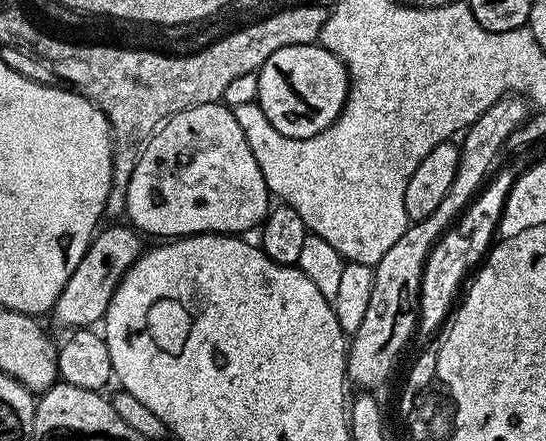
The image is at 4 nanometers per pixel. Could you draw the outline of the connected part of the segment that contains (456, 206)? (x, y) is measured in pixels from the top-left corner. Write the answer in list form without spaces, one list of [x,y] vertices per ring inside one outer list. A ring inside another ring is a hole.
[[[520,95],[504,97],[499,99],[499,103],[487,107],[487,111],[483,111],[483,115],[479,115],[479,119],[475,119],[475,123],[464,130],[460,138],[461,158],[455,183],[451,183],[451,191],[447,191],[443,203],[439,203],[439,207],[435,207],[435,211],[431,211],[427,219],[412,222],[409,229],[403,231],[403,236],[389,248],[387,255],[379,259],[373,269],[371,303],[367,303],[367,315],[363,315],[359,331],[351,335],[347,345],[347,377],[352,384],[354,381],[358,385],[358,390],[376,390],[376,385],[383,384],[392,375],[397,356],[404,351],[409,336],[415,333],[419,325],[421,276],[425,273],[429,252],[445,236],[459,214],[469,208],[470,201],[477,196],[486,184],[491,170],[498,164],[496,161],[501,148],[509,145],[509,137],[520,125],[524,125],[530,116],[530,102]]]

